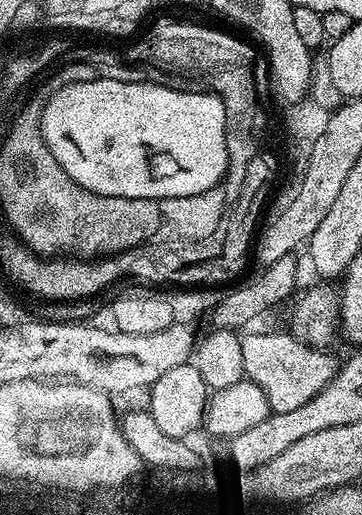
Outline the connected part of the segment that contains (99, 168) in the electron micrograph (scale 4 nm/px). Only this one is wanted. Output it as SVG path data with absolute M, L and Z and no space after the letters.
M97 76L95 81L70 83L43 103L41 131L51 154L75 183L98 196L154 200L198 195L210 191L225 177L226 107L212 91L187 93L168 83L151 85L148 79L126 81Z

